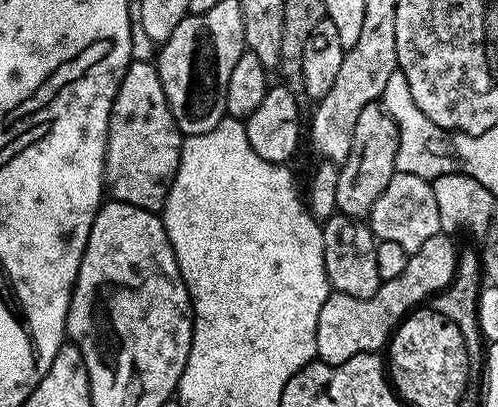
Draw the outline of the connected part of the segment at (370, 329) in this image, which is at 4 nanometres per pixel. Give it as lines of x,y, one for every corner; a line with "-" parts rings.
446,234
428,238
428,242
424,242
424,246
411,255
404,271
398,277
383,282
372,298
352,298
343,292
331,291
324,306
320,306
320,322
316,322
317,359
323,364
343,364
361,352
377,353
385,349
392,330
419,305
429,301
434,293
448,286
453,278
458,252
450,240
453,239

